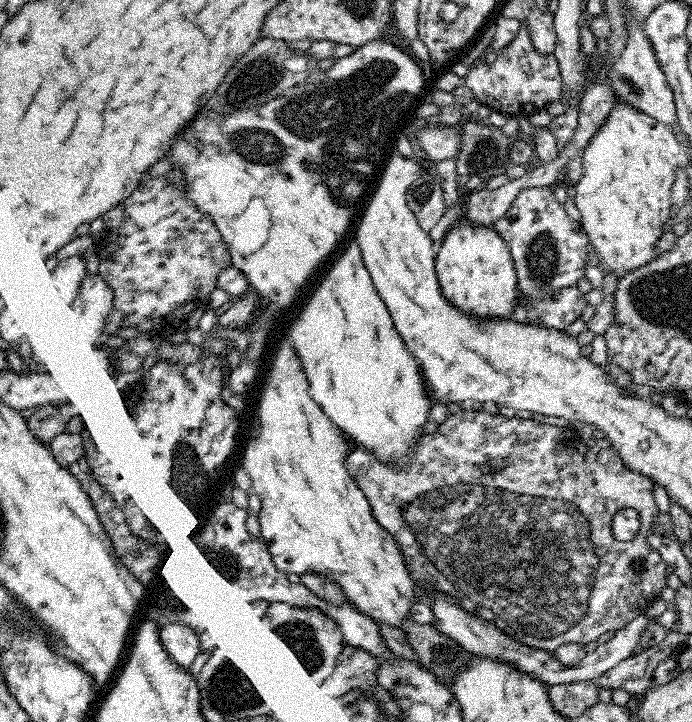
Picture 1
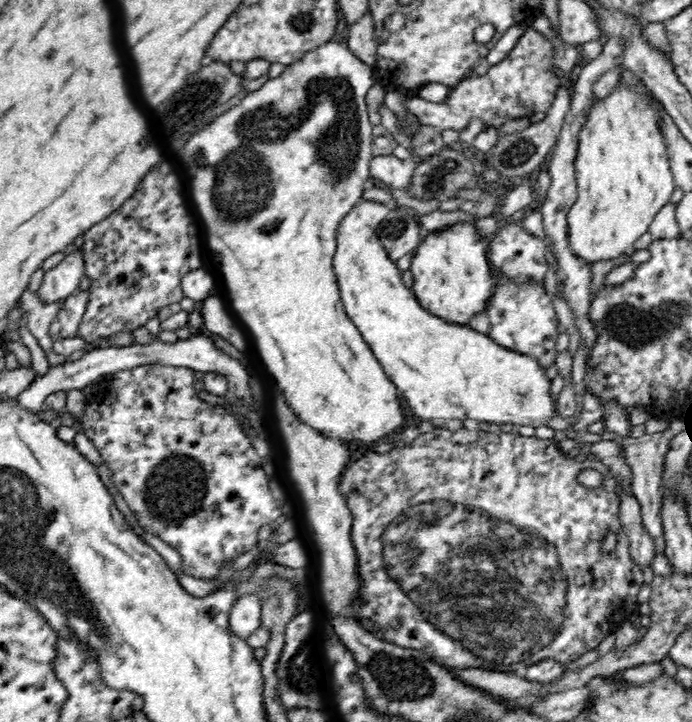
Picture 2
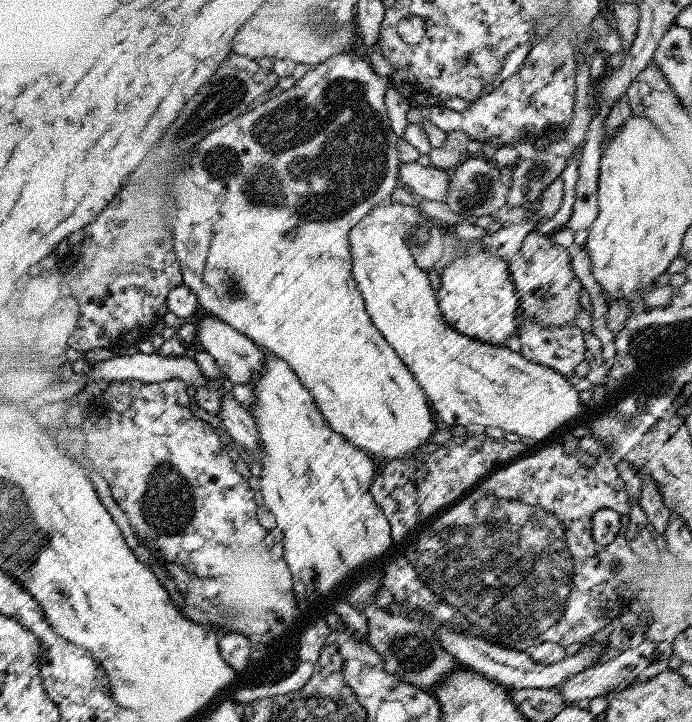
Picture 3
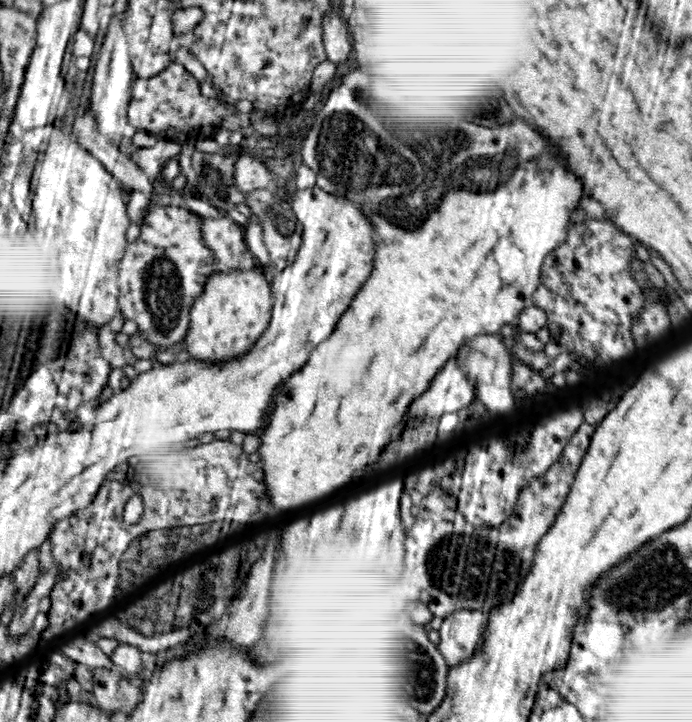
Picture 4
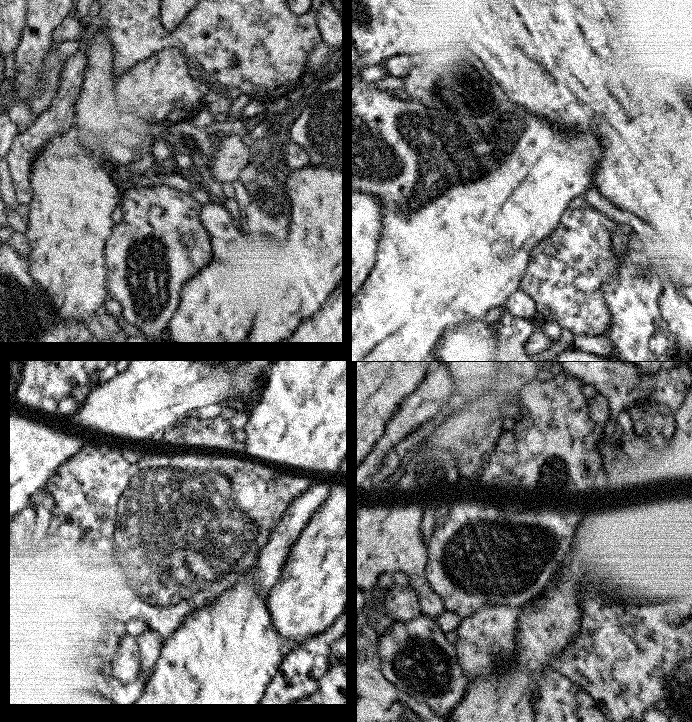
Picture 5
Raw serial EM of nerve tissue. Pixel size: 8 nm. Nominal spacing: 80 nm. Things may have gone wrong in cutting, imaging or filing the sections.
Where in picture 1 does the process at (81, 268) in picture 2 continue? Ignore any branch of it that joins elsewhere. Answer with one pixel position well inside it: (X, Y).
(62, 286)

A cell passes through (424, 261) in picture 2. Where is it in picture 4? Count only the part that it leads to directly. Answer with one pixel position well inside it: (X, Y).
(231, 317)

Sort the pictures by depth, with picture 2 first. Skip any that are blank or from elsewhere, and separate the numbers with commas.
2, 3, 1, 4, 5

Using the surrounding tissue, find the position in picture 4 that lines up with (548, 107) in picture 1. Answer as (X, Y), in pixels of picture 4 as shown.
(145, 128)

